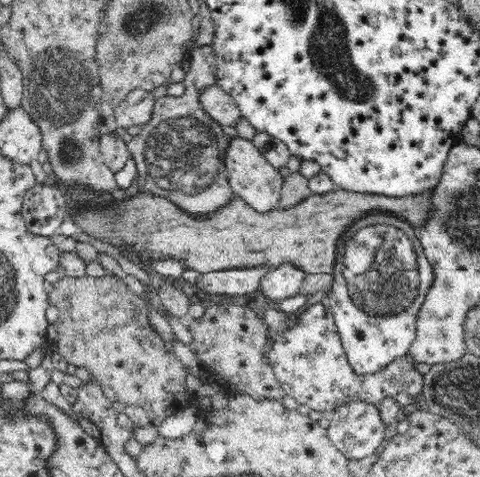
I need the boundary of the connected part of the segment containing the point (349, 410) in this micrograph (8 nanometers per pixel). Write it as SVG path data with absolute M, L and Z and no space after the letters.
M352 402L343 405L329 416L331 423L327 429L328 438L334 444L334 447L348 460L360 460L374 455L384 442L386 424L384 424L381 410L376 403Z

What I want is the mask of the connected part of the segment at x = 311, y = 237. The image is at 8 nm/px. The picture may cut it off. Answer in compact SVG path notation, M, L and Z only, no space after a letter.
M434 187L422 190L420 194L396 197L350 192L336 188L336 190L323 195L310 195L289 209L276 208L265 213L256 212L242 199L237 199L224 205L222 210L212 214L212 218L208 218L208 220L206 218L194 219L192 215L178 210L178 206L174 206L164 197L138 193L127 201L118 204L114 201L112 204L106 204L104 209L81 210L72 219L86 234L92 234L104 242L109 242L120 251L134 248L134 252L138 252L146 261L172 257L196 272L207 273L232 268L252 268L252 266L260 266L260 264L267 264L274 268L284 262L289 262L307 274L330 274L333 272L336 262L337 244L350 225L372 213L388 213L394 217L402 218L402 220L406 218L412 224L412 228L421 229L427 223L430 212L435 209L432 204L433 192Z

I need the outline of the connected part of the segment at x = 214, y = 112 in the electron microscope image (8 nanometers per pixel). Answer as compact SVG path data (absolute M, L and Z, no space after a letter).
M217 84L208 85L200 93L199 99L204 111L221 125L235 127L236 123L243 118L236 101Z

